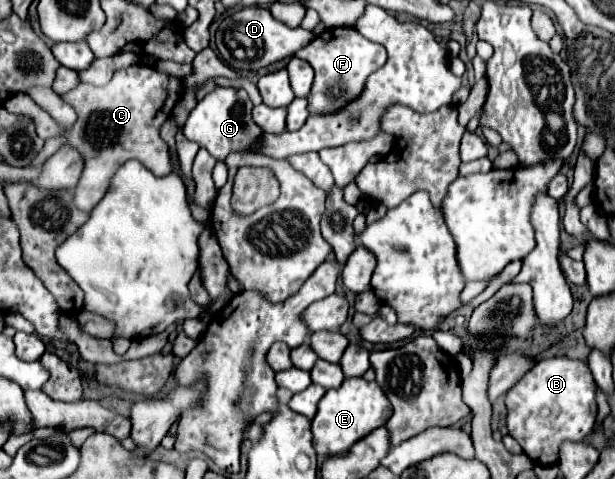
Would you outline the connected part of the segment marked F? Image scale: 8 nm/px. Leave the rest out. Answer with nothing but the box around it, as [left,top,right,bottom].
[296,28,386,114]

